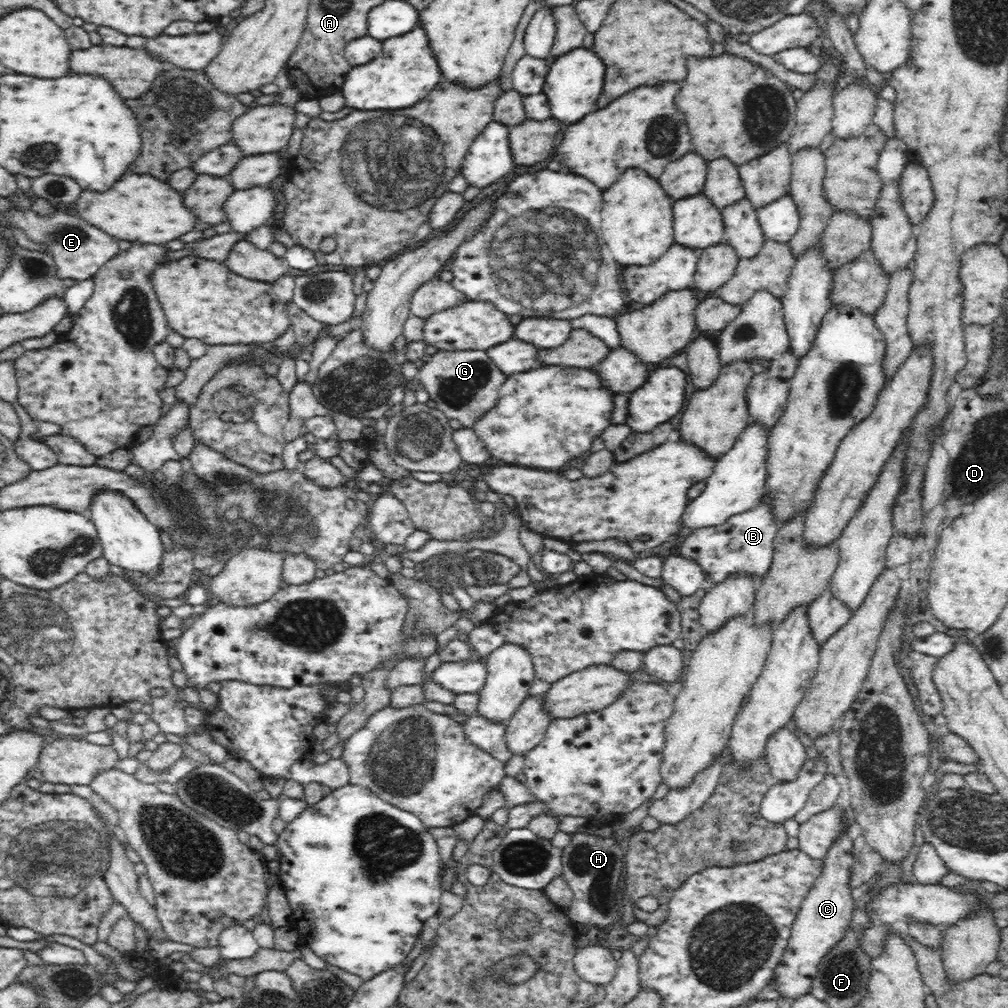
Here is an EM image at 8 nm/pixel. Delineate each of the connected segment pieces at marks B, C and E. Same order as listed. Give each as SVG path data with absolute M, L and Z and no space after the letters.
M762 500L754 508L730 518L724 526L694 530L692 535L684 539L680 550L685 558L693 558L712 582L723 582L730 574L751 573L759 584L772 564L776 536L772 506Z
M842 836L829 848L823 860L824 872L812 885L808 896L804 898L792 926L792 936L781 958L782 962L777 963L773 970L774 980L778 982L778 992L792 1000L802 997L802 994L810 993L812 980L818 974L820 962L828 951L834 949L844 938L853 916L854 900L850 896L849 886L850 866L855 864L852 857L852 840L848 836Z
M34 212L18 214L16 224L30 230L30 238L37 244L48 246L49 254L53 254L58 277L86 280L93 278L97 270L118 253L118 239L107 232L91 225L87 220L68 216L64 212L48 214L47 217Z

